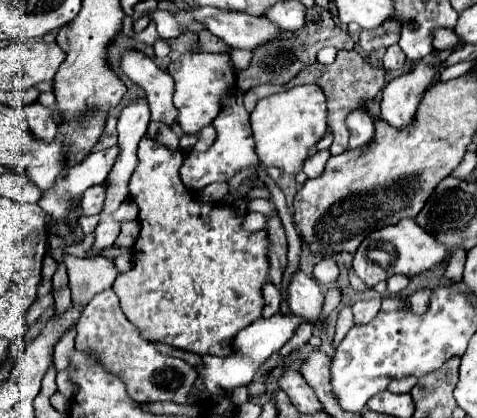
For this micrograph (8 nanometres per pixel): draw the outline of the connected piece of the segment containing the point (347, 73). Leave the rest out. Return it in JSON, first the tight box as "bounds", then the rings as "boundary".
{"bounds":[282,50,384,154],"boundary":[[[340,50],[336,60],[330,66],[324,66],[320,62],[306,66],[304,70],[298,72],[296,78],[292,78],[286,86],[282,88],[292,88],[296,84],[318,84],[324,94],[328,96],[328,128],[334,136],[334,142],[330,146],[332,154],[342,154],[348,150],[348,128],[344,124],[344,116],[348,112],[352,112],[352,108],[360,108],[360,104],[366,104],[368,100],[372,100],[380,88],[384,86],[384,70],[382,68],[374,68],[372,64],[368,64],[358,52],[346,52]]]}

